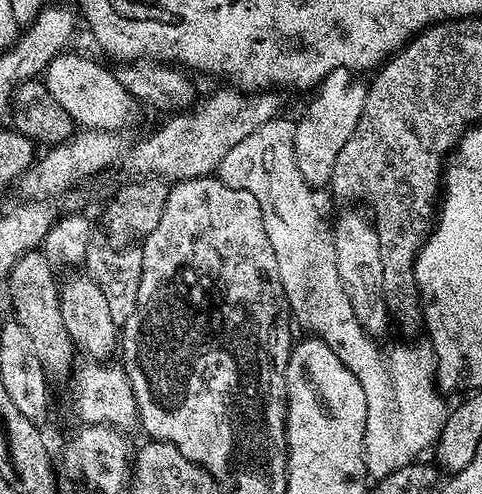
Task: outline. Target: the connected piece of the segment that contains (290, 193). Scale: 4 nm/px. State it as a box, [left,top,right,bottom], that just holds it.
[216,118,447,476]

